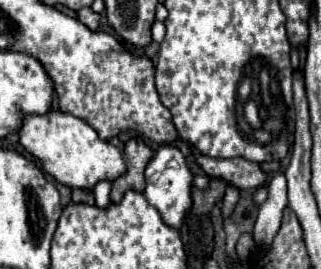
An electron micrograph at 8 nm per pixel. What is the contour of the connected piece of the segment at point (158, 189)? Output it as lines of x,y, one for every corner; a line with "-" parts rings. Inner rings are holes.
163,145
155,157
149,161
147,169
145,169
145,197
147,201
159,211
161,219
173,227
179,229
183,225
185,215
191,211
193,207
193,199
191,199
191,189
193,189
193,175
181,155
181,151
173,145

